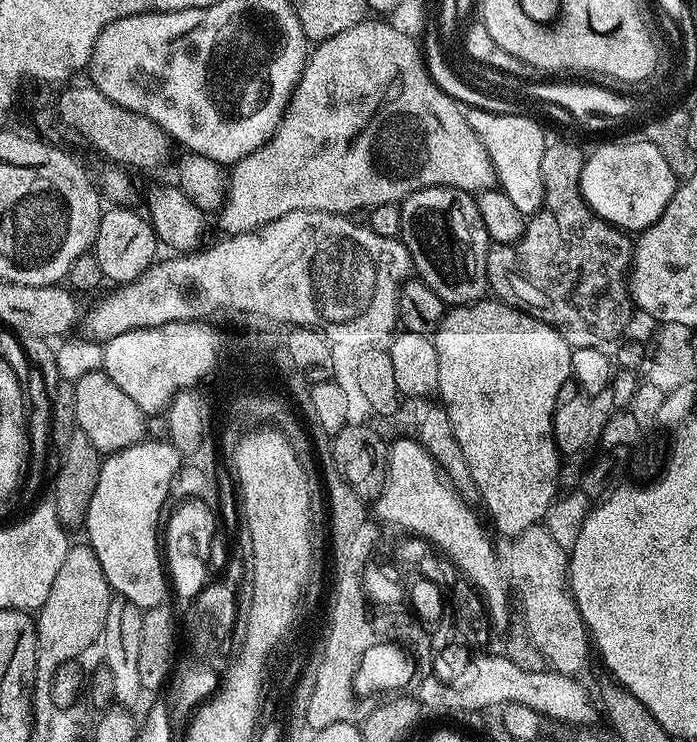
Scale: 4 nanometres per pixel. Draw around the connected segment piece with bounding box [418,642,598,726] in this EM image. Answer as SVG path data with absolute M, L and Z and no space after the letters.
M462 643L446 645L436 656L432 664L435 680L426 678L422 682L422 692L418 694L421 703L428 709L454 710L466 712L470 710L491 710L494 706L509 704L529 706L540 716L551 721L562 720L570 724L588 726L598 708L588 697L588 692L575 676L567 676L561 672L544 670L529 672L513 664L509 658L500 655L482 654L476 658L471 648Z

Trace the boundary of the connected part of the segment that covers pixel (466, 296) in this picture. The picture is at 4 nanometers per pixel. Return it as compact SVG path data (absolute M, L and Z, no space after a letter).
M423 188L414 194L410 194L400 204L400 213L402 214L402 226L400 227L400 235L398 237L400 243L406 246L406 250L412 259L412 267L415 275L424 281L426 286L430 286L430 290L434 290L434 294L438 294L438 298L444 300L445 305L459 306L461 304L477 304L479 300L485 299L489 295L490 289L487 278L487 254L490 247L488 231L486 226L482 226L482 214L478 214L478 206L476 205L476 196L471 192L464 192L460 188Z

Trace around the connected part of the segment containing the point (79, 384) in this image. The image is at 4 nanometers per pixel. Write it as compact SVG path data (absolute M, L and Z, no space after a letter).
M105 372L82 374L82 378L74 381L76 388L76 424L75 427L94 442L101 454L111 454L118 450L126 450L145 439L146 414L138 406L138 402L128 397Z

